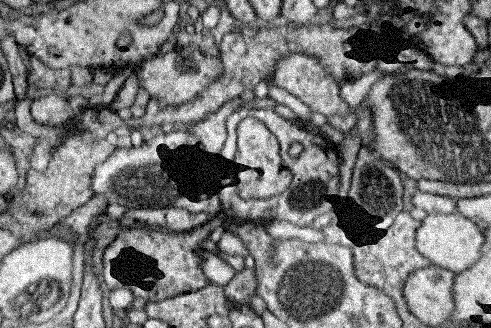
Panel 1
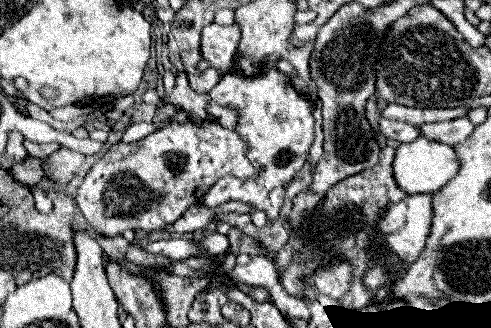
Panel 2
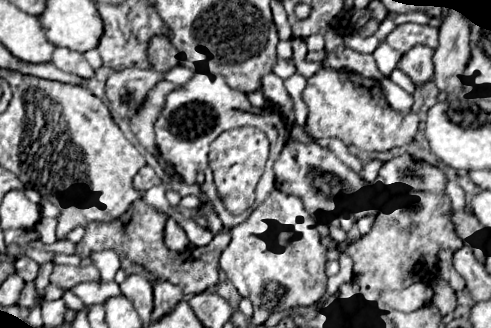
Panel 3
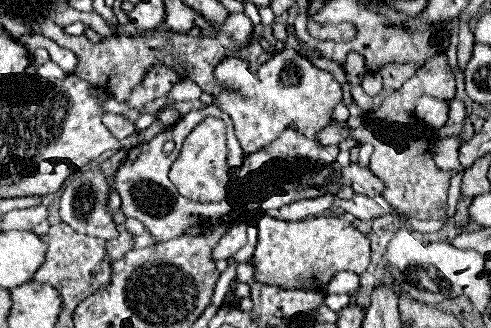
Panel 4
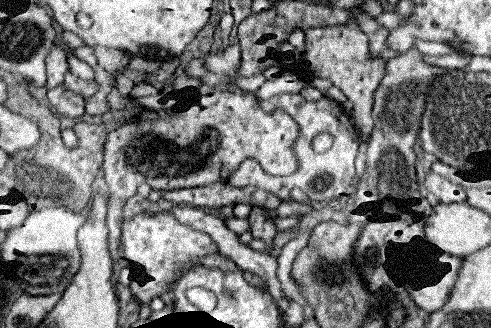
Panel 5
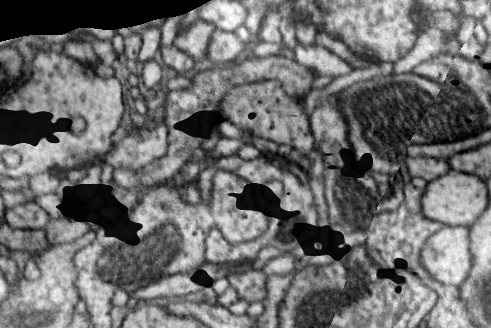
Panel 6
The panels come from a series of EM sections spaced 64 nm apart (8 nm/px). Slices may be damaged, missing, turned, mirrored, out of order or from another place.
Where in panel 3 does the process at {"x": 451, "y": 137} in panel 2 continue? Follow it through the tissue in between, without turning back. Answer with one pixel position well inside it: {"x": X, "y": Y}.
{"x": 21, "y": 33}

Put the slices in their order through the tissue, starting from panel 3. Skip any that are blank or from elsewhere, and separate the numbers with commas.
3, 4, 1, 6, 5, 2

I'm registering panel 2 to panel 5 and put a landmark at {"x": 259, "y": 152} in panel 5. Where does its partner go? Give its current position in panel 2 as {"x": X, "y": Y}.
{"x": 230, "y": 166}

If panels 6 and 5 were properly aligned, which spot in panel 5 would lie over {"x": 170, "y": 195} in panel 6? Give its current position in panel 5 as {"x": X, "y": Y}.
{"x": 224, "y": 109}

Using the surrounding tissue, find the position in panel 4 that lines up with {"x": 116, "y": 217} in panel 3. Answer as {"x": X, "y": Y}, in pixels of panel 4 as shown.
{"x": 101, "y": 84}

